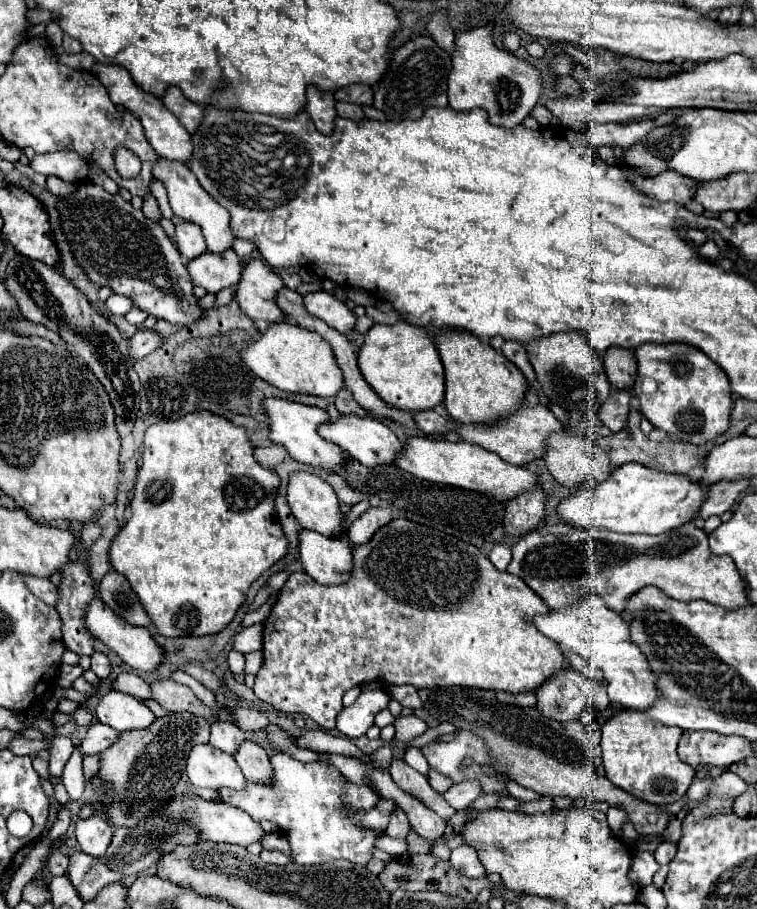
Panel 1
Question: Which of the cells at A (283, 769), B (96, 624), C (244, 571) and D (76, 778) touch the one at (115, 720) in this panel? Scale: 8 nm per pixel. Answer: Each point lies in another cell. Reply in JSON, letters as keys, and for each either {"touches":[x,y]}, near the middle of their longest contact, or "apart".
{"A":"apart","B":"apart","C":"apart","D":"apart"}

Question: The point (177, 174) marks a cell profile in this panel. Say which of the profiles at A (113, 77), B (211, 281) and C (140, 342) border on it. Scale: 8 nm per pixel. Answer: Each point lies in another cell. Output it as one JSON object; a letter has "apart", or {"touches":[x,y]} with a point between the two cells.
{"A":{"touches":[172,159]},"B":{"touches":[218,253]},"C":"apart"}

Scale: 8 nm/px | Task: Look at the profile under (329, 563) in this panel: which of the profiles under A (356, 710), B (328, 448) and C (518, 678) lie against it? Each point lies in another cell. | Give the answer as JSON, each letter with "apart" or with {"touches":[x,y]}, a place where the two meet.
{"A":"apart","B":"apart","C":{"touches":[333,584]}}

